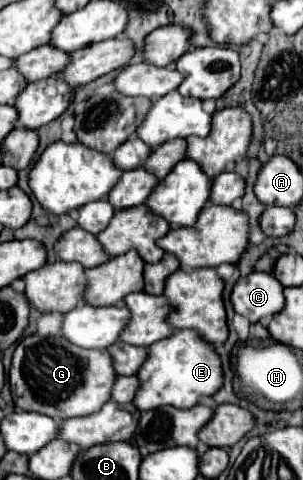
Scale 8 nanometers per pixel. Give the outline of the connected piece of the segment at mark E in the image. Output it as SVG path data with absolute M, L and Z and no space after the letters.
M180 329L172 337L148 347L148 359L136 375L140 379L140 389L132 403L138 411L156 409L160 405L192 407L200 401L200 397L212 397L224 385L222 361L218 353L212 343L204 341L204 337L194 329Z

